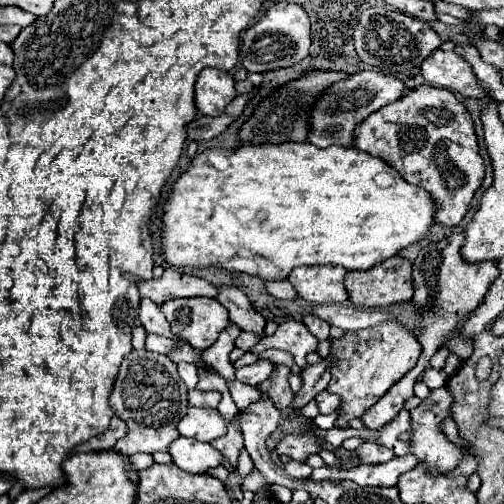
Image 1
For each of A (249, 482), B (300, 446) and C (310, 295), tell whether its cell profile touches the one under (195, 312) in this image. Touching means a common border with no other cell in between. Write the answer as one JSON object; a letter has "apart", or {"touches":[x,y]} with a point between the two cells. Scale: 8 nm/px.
{"A":"apart","B":"apart","C":"apart"}

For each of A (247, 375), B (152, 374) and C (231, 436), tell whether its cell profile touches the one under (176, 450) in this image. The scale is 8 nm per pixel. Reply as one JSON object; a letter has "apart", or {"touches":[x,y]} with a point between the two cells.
{"A":"apart","B":{"touches":[172,443]},"C":{"touches":[217,449]}}

